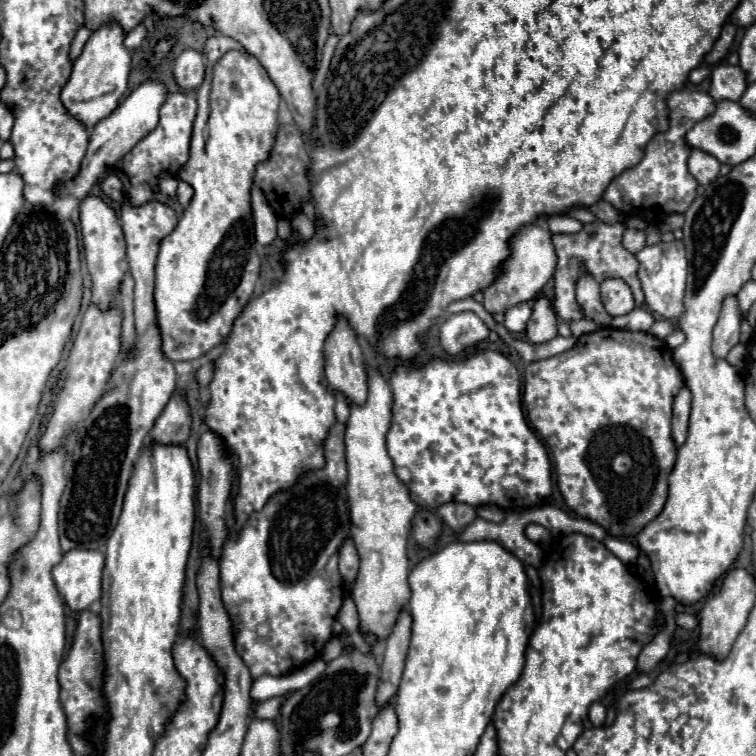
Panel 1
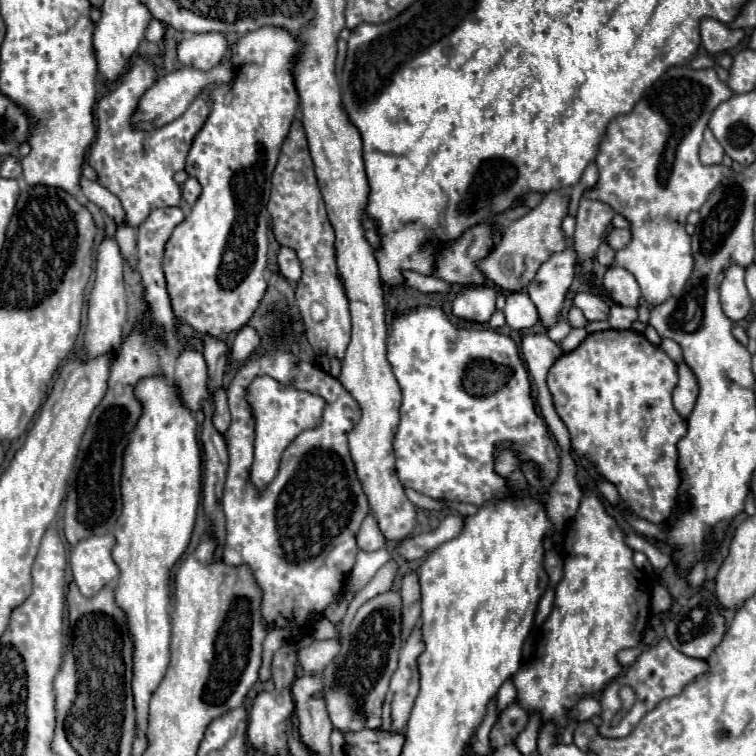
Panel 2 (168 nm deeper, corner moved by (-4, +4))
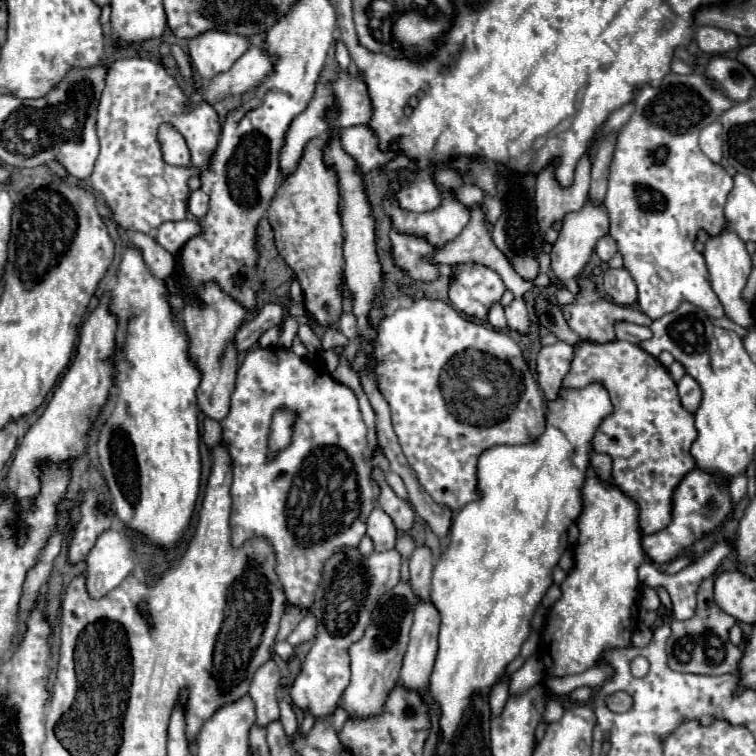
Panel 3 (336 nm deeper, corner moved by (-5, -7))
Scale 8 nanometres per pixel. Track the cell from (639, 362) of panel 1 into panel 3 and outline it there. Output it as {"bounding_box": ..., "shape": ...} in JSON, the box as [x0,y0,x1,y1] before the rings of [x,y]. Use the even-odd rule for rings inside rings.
{"bounding_box":[563,341,697,535],"shape":[[[581,341],[577,345],[573,363],[569,373],[563,379],[563,387],[569,389],[581,389],[587,387],[589,383],[601,383],[609,399],[613,403],[613,411],[601,421],[597,427],[591,449],[595,453],[605,453],[613,461],[613,485],[625,493],[631,501],[637,503],[639,507],[639,525],[645,535],[657,533],[663,527],[667,527],[673,519],[673,493],[677,485],[683,481],[683,477],[695,469],[695,461],[689,453],[691,443],[697,437],[695,425],[693,425],[693,415],[681,407],[679,395],[677,395],[677,385],[669,371],[647,351],[643,351],[639,345],[633,345],[629,341],[611,341],[611,343],[591,343],[591,341]]]}

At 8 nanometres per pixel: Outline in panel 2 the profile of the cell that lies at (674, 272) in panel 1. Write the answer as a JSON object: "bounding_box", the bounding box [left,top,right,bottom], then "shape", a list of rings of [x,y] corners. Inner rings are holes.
{"bounding_box":[584,66,734,306],"shape":[[[674,66],[668,68],[666,74],[644,92],[632,112],[616,116],[602,136],[600,150],[596,154],[600,178],[594,188],[584,190],[584,196],[610,204],[616,214],[622,214],[630,222],[632,240],[628,246],[616,252],[614,262],[616,266],[622,266],[634,274],[642,290],[642,298],[652,306],[662,304],[668,300],[668,296],[676,296],[676,292],[682,292],[694,270],[694,258],[690,250],[692,238],[686,232],[686,218],[692,210],[698,210],[708,200],[708,196],[720,186],[724,178],[732,176],[732,168],[724,164],[706,166],[698,158],[702,132],[708,126],[712,110],[732,94],[734,92],[718,78],[714,68],[694,70],[688,66]]]}

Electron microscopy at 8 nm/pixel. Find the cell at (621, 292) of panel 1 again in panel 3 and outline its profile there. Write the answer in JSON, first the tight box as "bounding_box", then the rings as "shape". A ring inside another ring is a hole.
{"bounding_box":[603,269,637,307],"shape":[[[607,269],[603,287],[611,301],[621,307],[631,307],[637,303],[637,285],[627,269]]]}

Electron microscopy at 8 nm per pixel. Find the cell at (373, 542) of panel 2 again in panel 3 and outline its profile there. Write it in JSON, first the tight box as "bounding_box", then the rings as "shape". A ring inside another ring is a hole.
{"bounding_box":[367,509,397,551],"shape":[[[373,509],[367,519],[367,535],[373,541],[375,551],[387,551],[395,547],[397,541],[397,529],[389,515],[381,509]]]}

